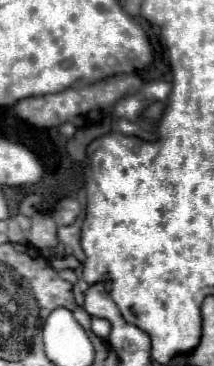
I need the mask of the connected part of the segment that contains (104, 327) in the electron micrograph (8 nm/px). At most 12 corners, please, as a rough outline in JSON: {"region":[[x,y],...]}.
{"region":[[92,317],[92,332],[107,340],[111,324],[106,319]]}

